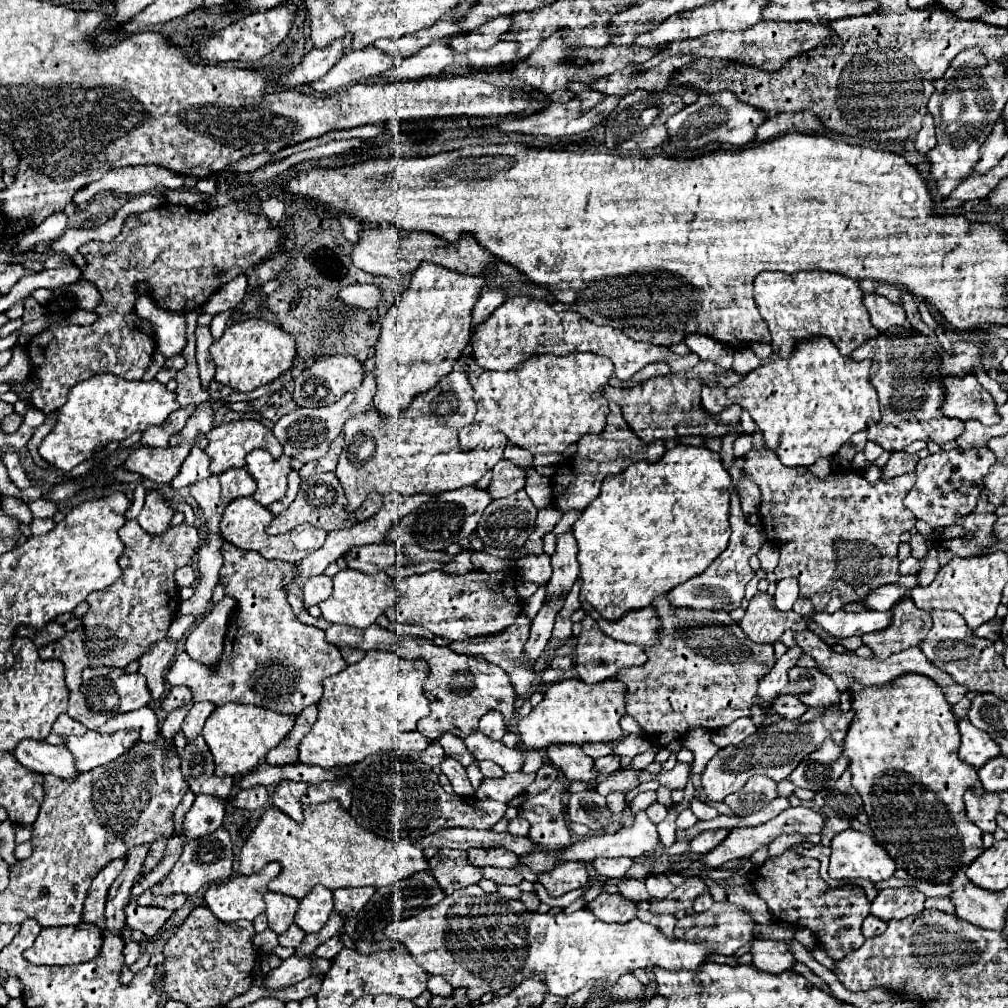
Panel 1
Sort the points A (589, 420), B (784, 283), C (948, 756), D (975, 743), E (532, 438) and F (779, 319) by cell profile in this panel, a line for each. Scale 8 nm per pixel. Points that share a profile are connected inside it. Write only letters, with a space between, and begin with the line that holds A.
A E
B F
C
D

